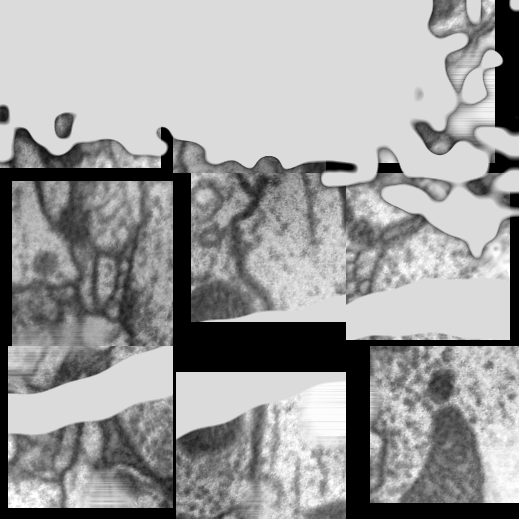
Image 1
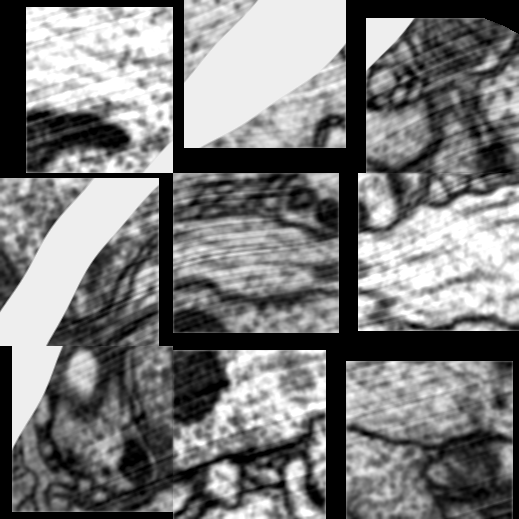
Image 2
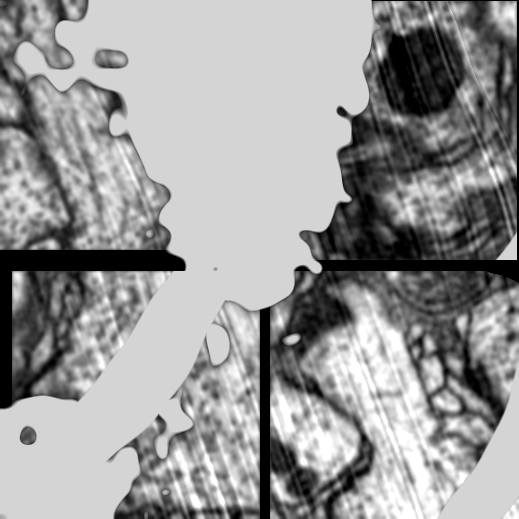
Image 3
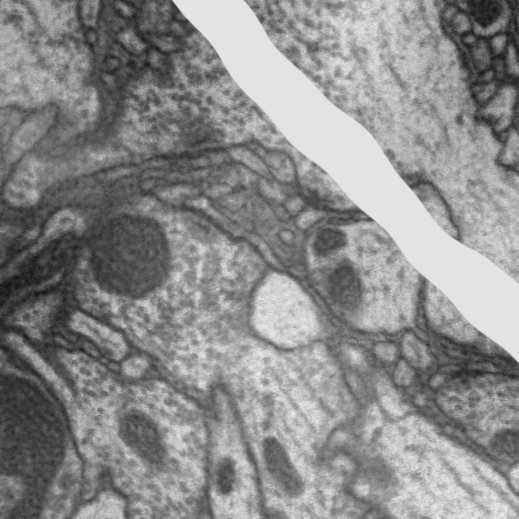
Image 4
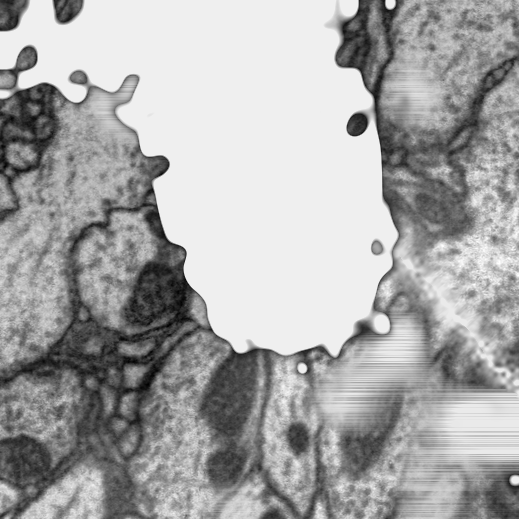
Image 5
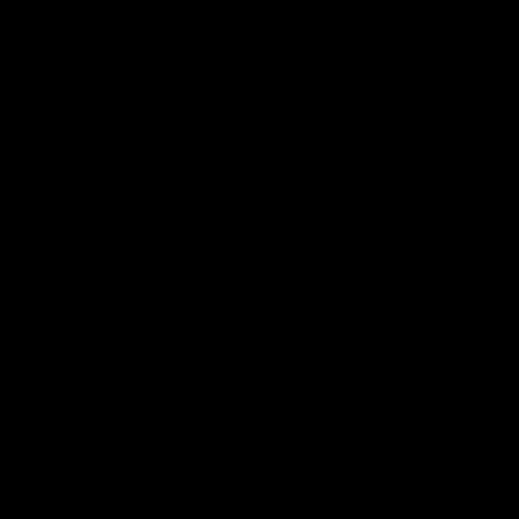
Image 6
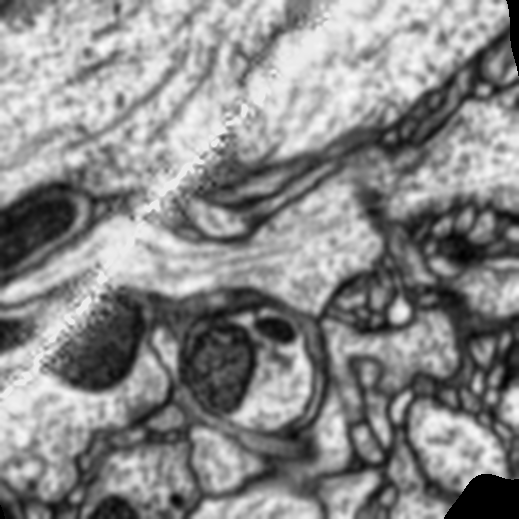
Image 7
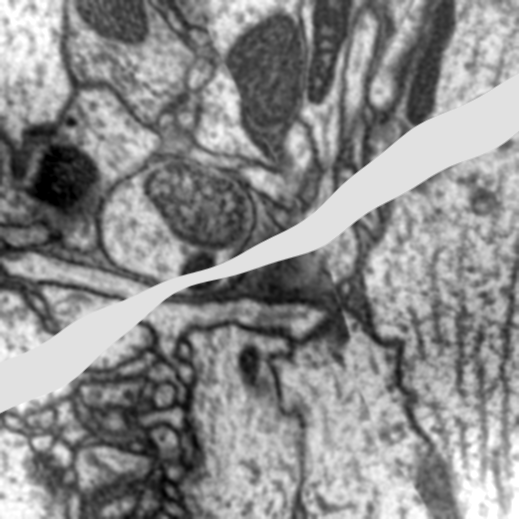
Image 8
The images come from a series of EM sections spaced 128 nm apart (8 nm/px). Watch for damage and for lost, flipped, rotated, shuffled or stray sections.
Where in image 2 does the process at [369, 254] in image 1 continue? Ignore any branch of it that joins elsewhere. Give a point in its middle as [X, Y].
[237, 198]

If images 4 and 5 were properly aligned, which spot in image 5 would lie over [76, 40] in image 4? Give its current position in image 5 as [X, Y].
[409, 16]

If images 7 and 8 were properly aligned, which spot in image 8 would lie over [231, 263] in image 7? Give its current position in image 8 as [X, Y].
[280, 293]

